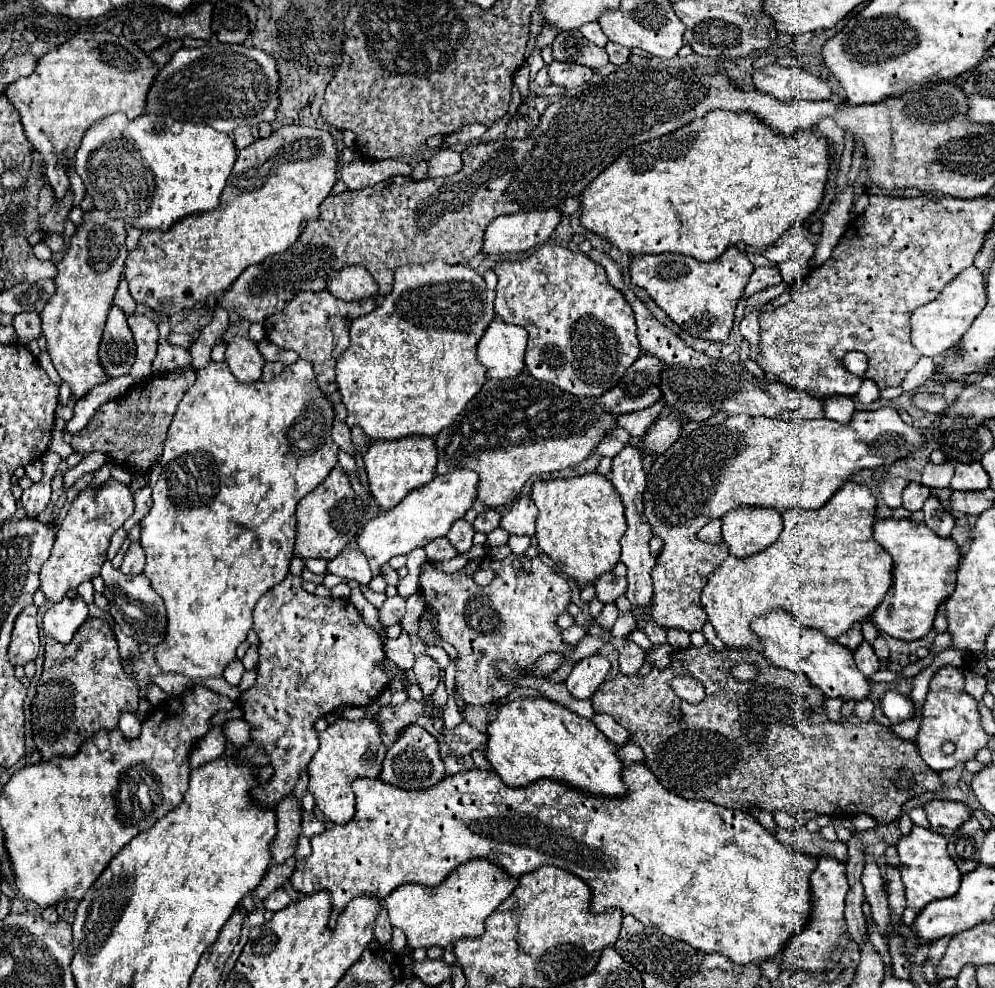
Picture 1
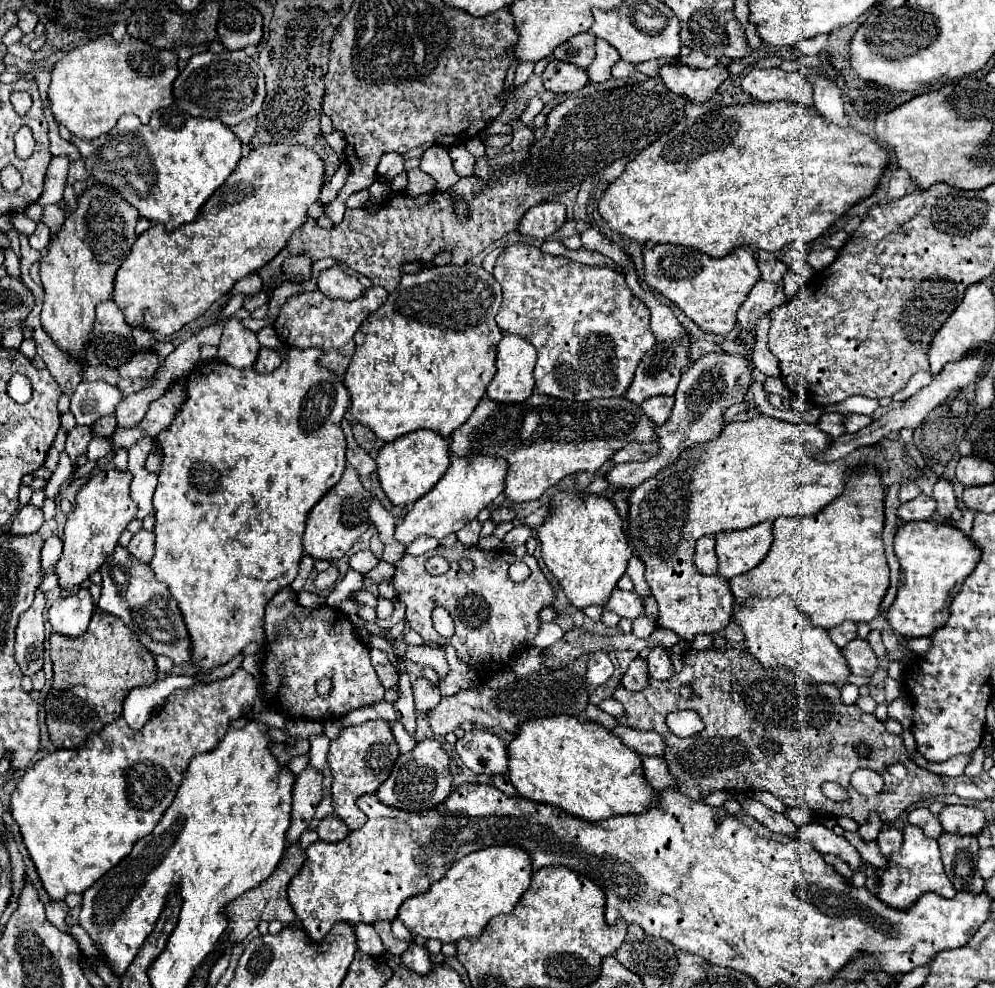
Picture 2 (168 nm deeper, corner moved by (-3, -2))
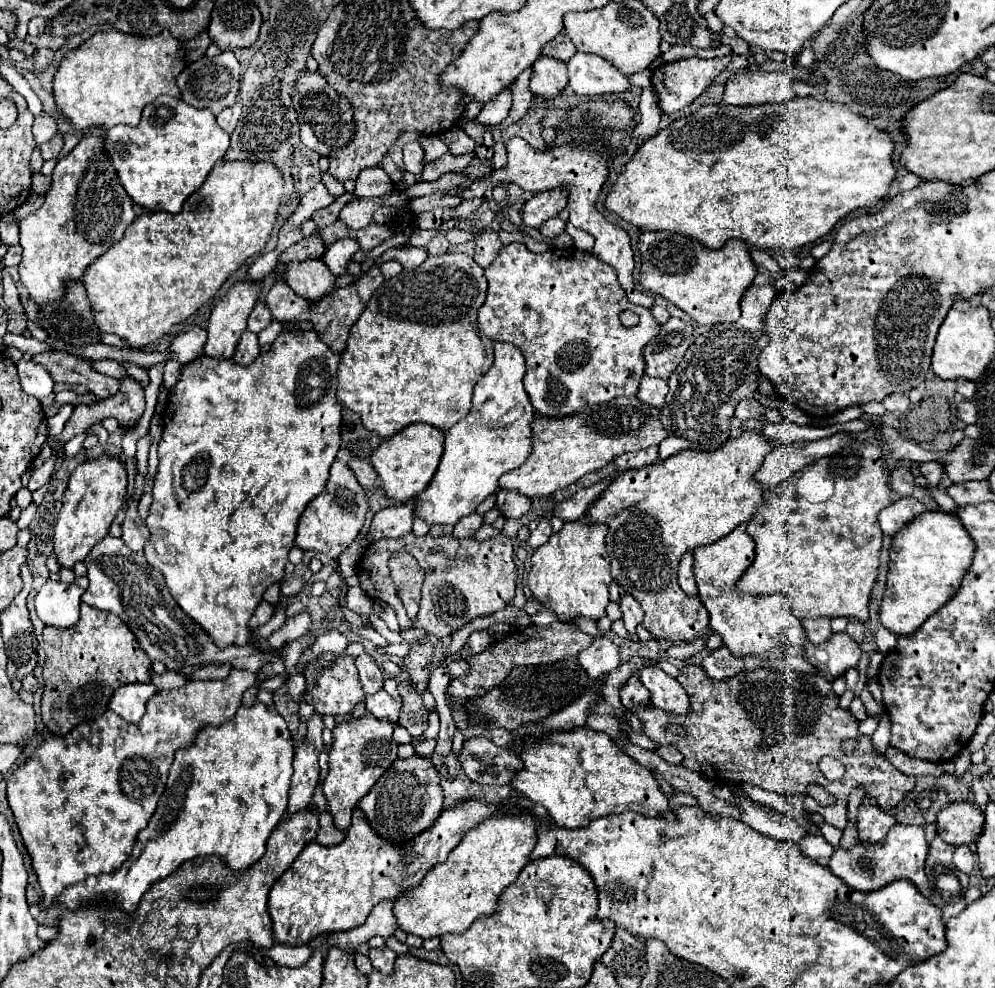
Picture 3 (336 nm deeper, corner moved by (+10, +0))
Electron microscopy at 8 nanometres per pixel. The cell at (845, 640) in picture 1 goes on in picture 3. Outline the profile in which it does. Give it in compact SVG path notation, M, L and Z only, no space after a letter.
M820 617L820 619L804 619L802 621L808 641L812 643L824 643L828 641L828 637L832 635L832 627L830 627L830 619L828 617Z

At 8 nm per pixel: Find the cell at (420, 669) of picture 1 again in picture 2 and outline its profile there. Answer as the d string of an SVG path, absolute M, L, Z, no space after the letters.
M425 677L417 679L413 685L413 695L415 695L415 709L421 715L427 715L431 709L437 707L441 695L439 695L439 687L433 685L431 681L427 681Z

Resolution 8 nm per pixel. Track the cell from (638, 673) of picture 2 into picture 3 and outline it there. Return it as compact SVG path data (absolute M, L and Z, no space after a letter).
M630 675L628 681L620 687L620 701L626 709L632 709L634 705L642 705L650 701L648 689L640 683L638 675Z

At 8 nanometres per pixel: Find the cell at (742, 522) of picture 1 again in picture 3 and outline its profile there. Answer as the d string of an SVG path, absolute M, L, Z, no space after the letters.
M738 525L736 531L732 531L728 537L718 539L716 543L710 543L708 547L696 547L694 551L694 571L696 571L696 583L698 583L698 595L704 603L704 607L710 613L710 627L724 639L724 645L730 649L734 657L760 657L764 661L776 661L784 659L786 655L790 657L804 657L804 645L806 645L806 635L800 619L792 615L792 609L788 607L788 599L780 593L768 595L768 599L760 599L754 595L744 595L736 589L736 581L740 575L750 567L750 555L754 561L754 541L746 535L746 525Z

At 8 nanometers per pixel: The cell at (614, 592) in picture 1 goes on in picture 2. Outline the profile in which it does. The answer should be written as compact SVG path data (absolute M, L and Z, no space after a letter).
M615 589L613 597L609 599L609 605L605 605L605 609L615 611L627 619L637 619L643 615L643 599L635 591Z

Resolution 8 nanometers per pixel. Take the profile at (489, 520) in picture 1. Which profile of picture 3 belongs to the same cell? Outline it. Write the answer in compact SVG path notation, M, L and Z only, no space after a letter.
M500 489L496 493L496 507L502 511L504 519L518 519L530 509L530 499L516 493L516 491L504 491Z

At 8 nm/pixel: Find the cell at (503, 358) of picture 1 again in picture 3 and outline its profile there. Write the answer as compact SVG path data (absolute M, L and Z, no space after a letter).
M494 343L494 363L490 371L476 383L472 397L472 411L460 419L454 427L446 431L444 453L438 465L438 471L430 485L416 497L414 515L426 521L428 525L454 525L460 517L474 513L474 509L492 493L498 491L498 477L506 471L512 471L524 463L530 453L530 421L534 407L524 391L522 377L526 373L524 355L512 343Z

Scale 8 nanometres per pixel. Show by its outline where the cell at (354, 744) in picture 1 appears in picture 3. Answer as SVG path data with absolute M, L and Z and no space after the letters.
M370 713L354 721L338 723L332 729L332 735L334 735L334 743L328 751L330 771L322 783L322 791L328 801L328 809L334 817L334 825L346 831L350 827L350 817L356 803L370 791L370 787L382 777L382 773L398 757L396 755L398 743L392 739L392 723L380 721Z

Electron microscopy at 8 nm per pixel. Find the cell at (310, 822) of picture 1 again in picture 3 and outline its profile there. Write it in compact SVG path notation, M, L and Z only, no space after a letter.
M328 811L320 813L320 829L318 829L318 835L316 835L316 843L320 843L320 845L338 845L342 839L344 839L344 831L334 827L332 815Z

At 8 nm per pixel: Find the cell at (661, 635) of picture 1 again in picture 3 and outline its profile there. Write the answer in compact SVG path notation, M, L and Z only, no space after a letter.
M644 665L640 669L640 681L652 693L652 703L670 713L688 713L688 695L684 687L674 679L668 677L658 665Z

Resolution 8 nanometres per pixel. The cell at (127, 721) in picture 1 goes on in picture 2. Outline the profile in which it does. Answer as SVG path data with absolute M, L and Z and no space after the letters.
M167 675L163 679L157 679L153 685L131 689L129 697L123 703L123 717L129 723L131 729L139 731L153 711L165 703L165 697L171 695L175 689L185 689L195 685L193 677L187 675Z

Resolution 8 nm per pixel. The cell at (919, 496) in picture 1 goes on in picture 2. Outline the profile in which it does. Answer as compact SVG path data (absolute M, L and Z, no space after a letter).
M921 493L921 495L915 497L913 501L903 503L903 505L897 509L897 517L899 517L901 521L905 521L905 523L909 523L909 521L925 521L925 519L931 519L931 517L933 517L935 509L937 509L935 501L933 501L931 497L927 497L927 495Z

